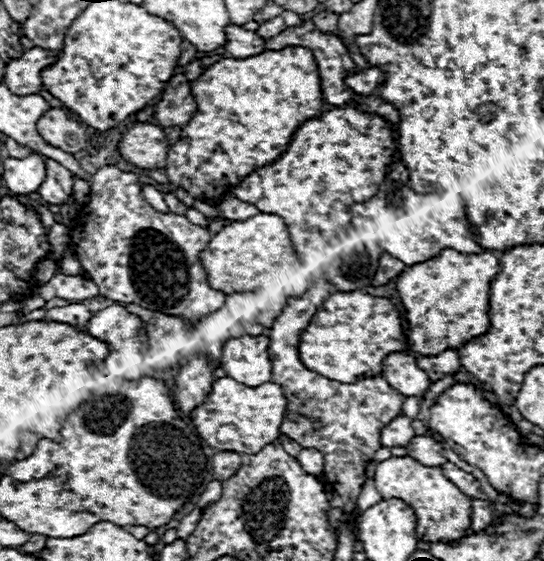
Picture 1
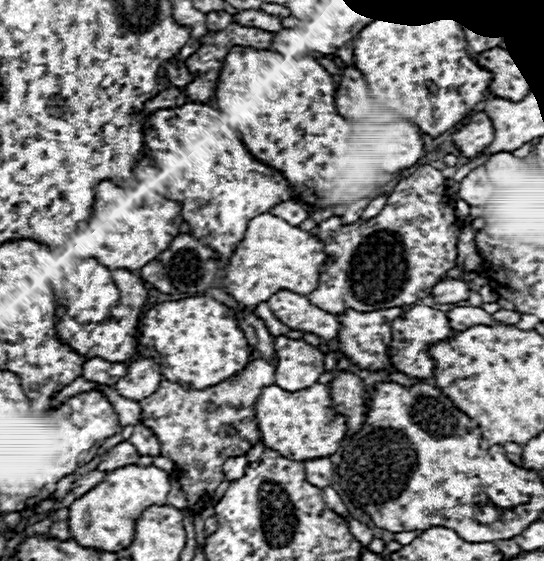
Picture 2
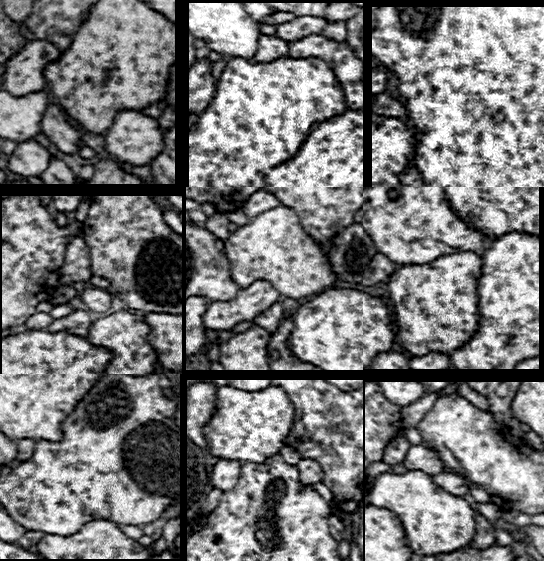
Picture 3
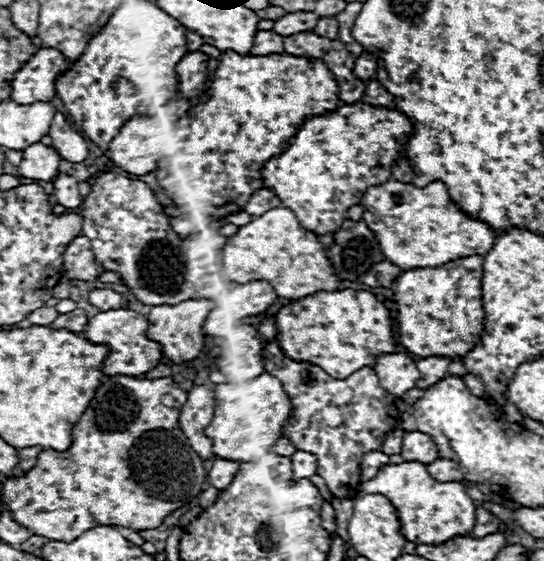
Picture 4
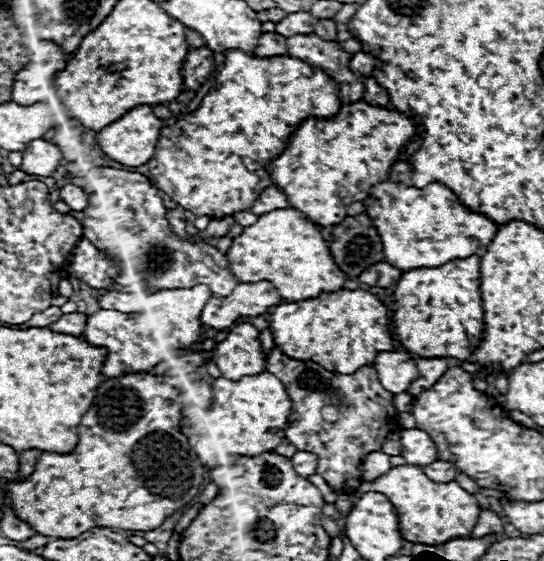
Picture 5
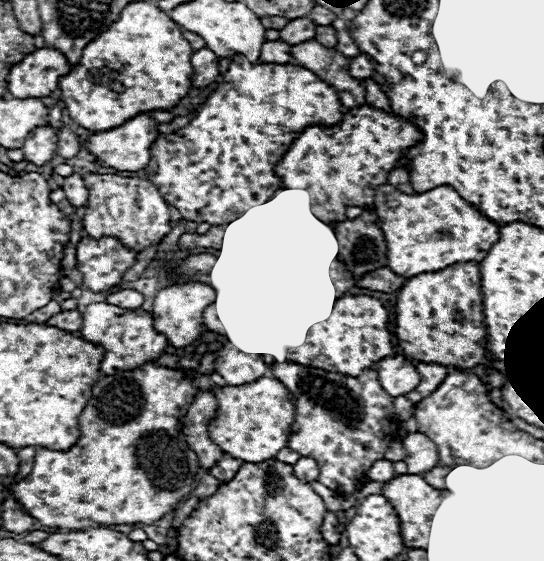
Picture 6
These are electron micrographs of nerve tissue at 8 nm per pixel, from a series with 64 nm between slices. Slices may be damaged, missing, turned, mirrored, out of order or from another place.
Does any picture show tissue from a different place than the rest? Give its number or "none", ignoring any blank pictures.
none

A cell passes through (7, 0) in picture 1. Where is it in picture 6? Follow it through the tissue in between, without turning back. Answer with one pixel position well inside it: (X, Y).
(26, 11)

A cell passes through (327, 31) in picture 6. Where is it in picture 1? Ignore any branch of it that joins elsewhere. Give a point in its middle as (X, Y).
(327, 21)

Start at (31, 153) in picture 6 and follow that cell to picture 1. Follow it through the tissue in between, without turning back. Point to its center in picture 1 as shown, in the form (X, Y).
(25, 177)

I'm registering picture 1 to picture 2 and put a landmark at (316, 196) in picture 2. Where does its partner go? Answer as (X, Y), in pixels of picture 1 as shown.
(218, 194)

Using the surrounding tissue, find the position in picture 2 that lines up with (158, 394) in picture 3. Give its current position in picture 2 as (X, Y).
(379, 400)

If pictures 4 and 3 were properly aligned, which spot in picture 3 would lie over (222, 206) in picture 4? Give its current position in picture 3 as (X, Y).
(228, 205)

